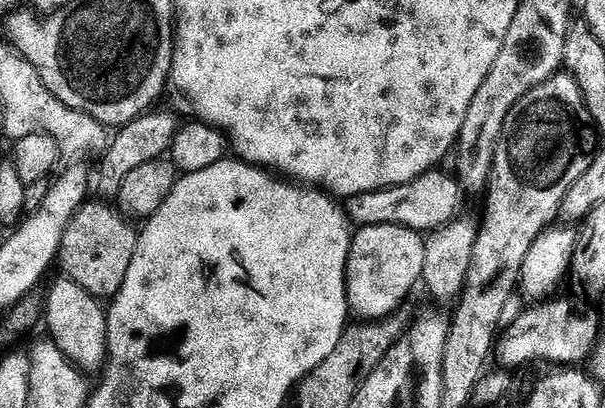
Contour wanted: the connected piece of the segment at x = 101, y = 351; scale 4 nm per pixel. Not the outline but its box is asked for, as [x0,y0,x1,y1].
[48,278,108,373]

